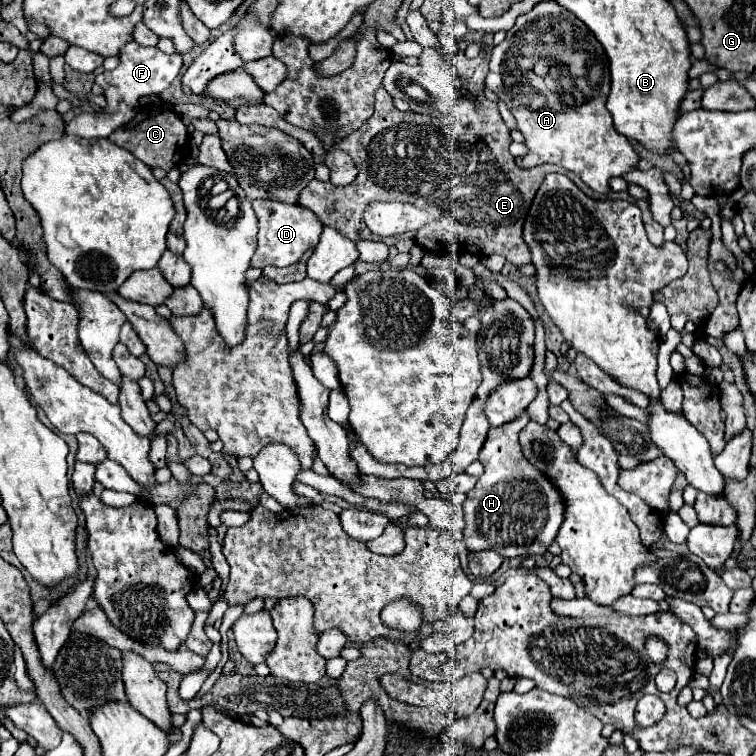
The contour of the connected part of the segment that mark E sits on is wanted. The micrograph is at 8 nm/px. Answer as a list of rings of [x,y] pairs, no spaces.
[[[380,87],[380,89],[376,91],[374,115],[372,115],[358,131],[352,131],[350,135],[346,135],[346,139],[342,139],[342,143],[338,143],[338,149],[350,153],[352,161],[354,161],[356,167],[358,167],[358,177],[356,177],[356,181],[354,181],[352,185],[348,185],[348,187],[334,187],[334,185],[328,187],[328,183],[322,183],[322,181],[318,181],[318,179],[312,179],[312,181],[300,191],[300,195],[298,195],[300,205],[304,205],[304,207],[316,211],[316,215],[324,221],[324,225],[334,227],[338,233],[342,233],[342,235],[348,237],[350,241],[360,241],[378,240],[378,237],[366,227],[366,223],[364,223],[364,219],[362,219],[362,213],[364,213],[368,201],[372,201],[372,199],[386,199],[386,201],[408,201],[408,203],[414,203],[414,205],[436,203],[440,209],[444,209],[444,233],[438,233],[438,239],[428,239],[428,251],[430,251],[430,253],[438,253],[438,255],[440,255],[440,253],[458,253],[458,255],[462,255],[462,253],[466,251],[466,253],[472,253],[472,255],[484,255],[484,257],[486,257],[486,255],[492,255],[492,253],[498,253],[498,255],[504,255],[510,263],[514,263],[514,265],[518,265],[518,267],[520,267],[520,265],[532,263],[530,249],[528,249],[528,245],[526,245],[524,239],[522,239],[524,217],[526,217],[526,213],[528,213],[528,209],[530,209],[530,205],[532,205],[532,199],[534,199],[536,191],[540,189],[544,177],[546,177],[548,173],[560,171],[560,169],[558,169],[556,165],[542,165],[542,167],[532,167],[532,169],[522,169],[522,167],[518,167],[516,161],[514,161],[514,155],[508,151],[508,147],[510,147],[510,143],[512,143],[512,139],[510,139],[510,129],[504,125],[504,121],[502,121],[502,117],[500,117],[500,111],[498,111],[496,103],[488,101],[484,95],[476,95],[476,101],[478,101],[478,105],[474,105],[474,103],[472,103],[470,99],[466,99],[466,97],[460,97],[460,99],[456,101],[452,113],[440,115],[440,117],[420,115],[420,113],[412,113],[412,111],[402,113],[402,111],[398,111],[398,109],[394,107],[392,97],[388,95],[388,91],[386,91],[384,87]]]

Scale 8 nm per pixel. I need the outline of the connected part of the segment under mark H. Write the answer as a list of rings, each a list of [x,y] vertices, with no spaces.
[[[522,411],[516,419],[488,429],[486,443],[480,451],[484,475],[464,501],[466,527],[462,541],[470,551],[492,549],[502,557],[506,557],[506,551],[546,551],[558,535],[564,521],[564,497],[552,485],[550,477],[540,473],[522,455],[518,433],[528,421],[528,413]]]

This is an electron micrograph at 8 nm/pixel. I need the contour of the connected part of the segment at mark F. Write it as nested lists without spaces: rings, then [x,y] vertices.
[[[128,41],[120,49],[120,65],[112,71],[104,71],[96,75],[96,83],[104,89],[104,97],[108,105],[100,112],[81,113],[66,125],[66,135],[76,135],[84,139],[100,139],[108,137],[114,129],[124,125],[124,121],[130,121],[136,115],[138,99],[144,95],[162,93],[170,87],[170,83],[176,79],[183,67],[182,55],[174,53],[166,55],[158,47],[144,47],[136,41]]]

